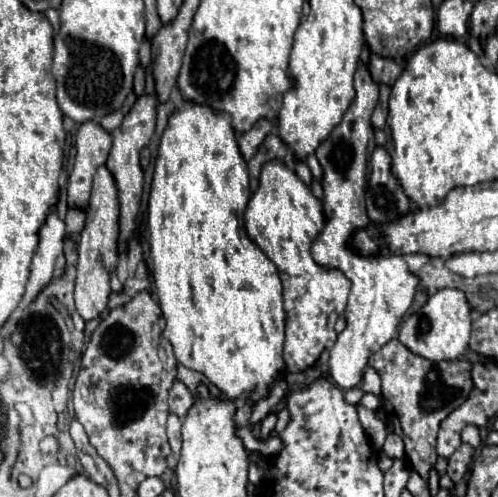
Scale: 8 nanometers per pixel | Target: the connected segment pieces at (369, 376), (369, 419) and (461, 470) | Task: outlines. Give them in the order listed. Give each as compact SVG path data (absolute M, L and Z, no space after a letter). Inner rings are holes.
M367 367L365 369L365 377L363 377L361 389L365 393L375 393L375 395L381 393L381 377L379 377L379 373L373 367Z
M357 407L357 411L359 411L361 425L363 425L363 429L365 429L365 433L367 433L367 437L369 437L369 441L371 441L373 449L379 451L379 449L383 447L383 441L385 441L387 433L389 433L387 423L381 421L381 419L375 419L375 411L371 411L371 409Z
M461 443L461 447L449 457L447 475L451 479L455 479L455 481L461 481L467 475L467 471L469 471L469 465L473 461L473 453L475 453L475 449L471 445Z

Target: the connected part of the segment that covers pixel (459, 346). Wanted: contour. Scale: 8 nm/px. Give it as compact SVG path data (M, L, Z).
M439 289L417 313L405 319L405 323L399 329L399 341L413 353L431 361L467 357L471 363L476 363L481 360L481 356L469 353L469 333L471 307L465 299L465 293L461 293L459 289Z

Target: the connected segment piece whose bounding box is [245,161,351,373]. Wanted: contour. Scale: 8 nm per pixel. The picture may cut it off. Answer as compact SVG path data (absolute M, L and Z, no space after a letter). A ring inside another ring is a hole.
M269 161L261 169L259 189L247 203L245 229L249 239L277 265L283 281L287 311L283 359L289 373L301 373L317 363L325 349L331 349L337 333L335 321L345 313L349 279L339 269L325 269L311 257L311 245L325 225L323 207L309 187L283 161Z

